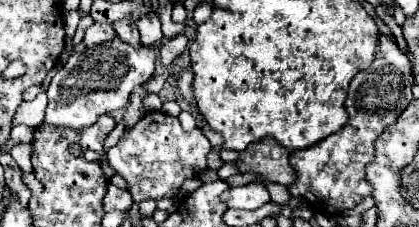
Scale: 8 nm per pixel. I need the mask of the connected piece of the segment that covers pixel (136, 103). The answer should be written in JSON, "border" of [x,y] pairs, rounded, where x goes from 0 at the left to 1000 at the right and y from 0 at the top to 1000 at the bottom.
{"border":[[[344,388],[310,414],[310,458],[305,458],[301,493],[296,493],[296,581],[310,573],[344,511],[344,493],[348,493],[344,467],[339,467],[339,432],[344,423],[348,423],[348,396]]]}

